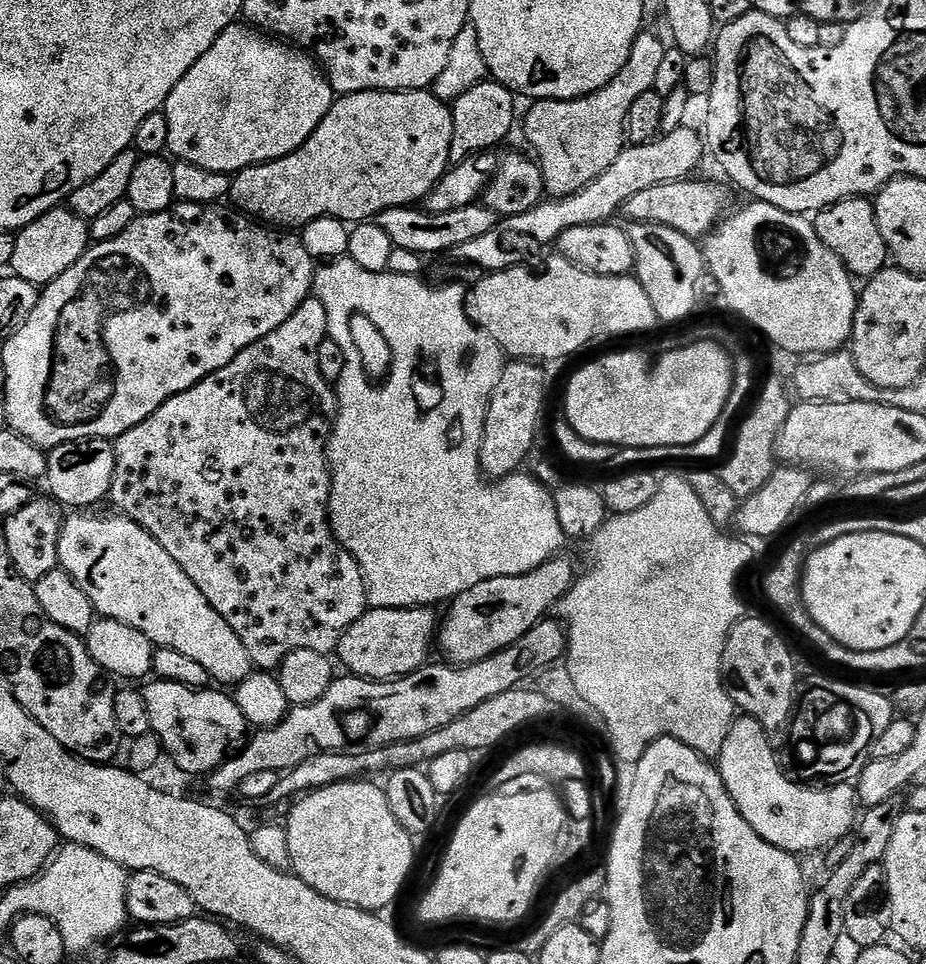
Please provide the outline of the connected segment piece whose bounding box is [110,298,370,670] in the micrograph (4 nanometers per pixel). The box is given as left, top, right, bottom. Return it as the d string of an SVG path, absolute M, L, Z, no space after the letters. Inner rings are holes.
M309 298L278 326L266 338L254 342L234 362L222 366L214 374L210 374L202 382L198 382L190 390L177 396L171 396L165 404L158 406L150 418L138 422L126 434L117 436L114 441L116 450L116 469L110 493L111 503L116 503L117 513L129 516L142 530L146 530L159 544L165 548L166 554L186 570L186 575L202 594L206 594L206 602L230 622L230 630L242 638L242 646L250 654L253 665L260 670L279 669L280 663L294 650L318 650L325 654L335 653L340 644L342 634L362 614L368 611L368 584L364 581L358 562L344 549L332 533L328 523L328 503L332 489L332 471L328 469L328 439L332 433L332 425L336 423L338 396L332 393L333 385L322 378L322 370L318 370L318 346L328 336L328 319L326 306L315 298Z

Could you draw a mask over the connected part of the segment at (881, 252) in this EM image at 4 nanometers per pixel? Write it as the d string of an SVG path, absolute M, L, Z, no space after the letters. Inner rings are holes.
M852 196L849 200L838 202L834 206L815 213L814 223L818 238L838 254L847 272L853 277L871 278L876 276L883 268L889 267L890 257L886 238L882 238L882 230L878 230L876 221L876 205L871 199L863 196Z

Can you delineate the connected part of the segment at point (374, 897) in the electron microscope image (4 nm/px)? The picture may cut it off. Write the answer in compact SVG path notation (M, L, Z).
M357 778L351 782L331 784L325 788L317 788L316 791L299 797L291 805L286 817L286 827L288 830L288 845L290 846L291 871L299 876L302 882L306 882L306 886L310 886L318 894L322 894L339 904L348 904L352 908L361 908L364 912L379 913L381 910L384 910L380 908L394 903L399 898L400 891L403 890L404 883L407 882L408 875L412 872L412 859L415 858L416 852L412 849L412 840L414 840L413 833L408 832L402 826L402 822L398 822L398 818L394 818L394 810L390 810L387 791L381 785L379 788L376 784L368 783L372 782L365 782L363 779Z

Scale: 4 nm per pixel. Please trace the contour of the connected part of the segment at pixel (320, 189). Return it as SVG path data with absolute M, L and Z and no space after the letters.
M417 90L415 92L349 92L333 99L330 110L326 118L310 134L310 138L298 150L294 150L288 156L283 156L277 160L271 160L265 164L255 164L249 168L235 173L231 177L232 191L230 200L239 211L263 222L269 226L279 226L284 230L300 230L304 225L314 222L314 218L338 218L345 222L368 222L379 217L380 213L388 208L406 208L423 201L425 196L430 194L430 190L448 171L450 165L450 138L454 138L454 122L452 121L451 107L445 101L440 100L431 90Z

